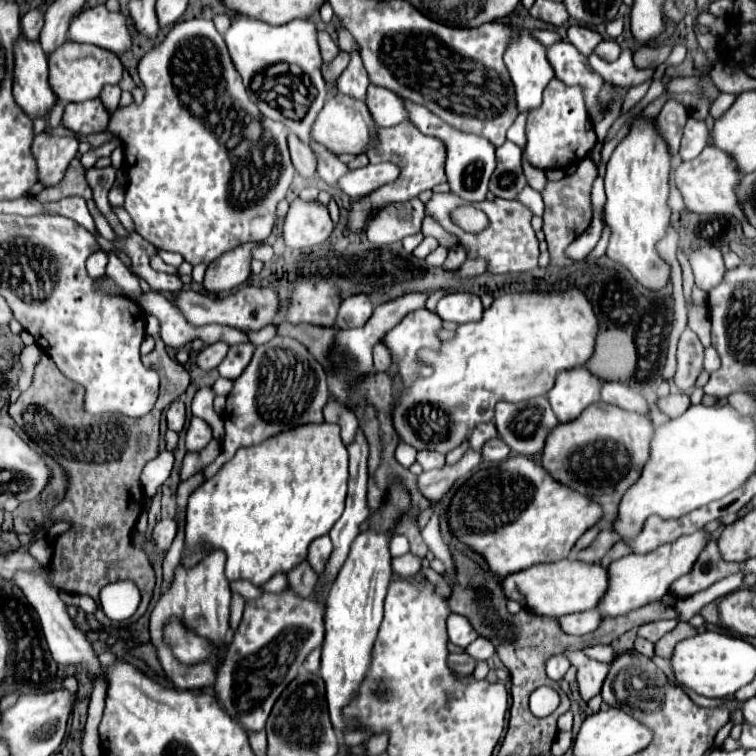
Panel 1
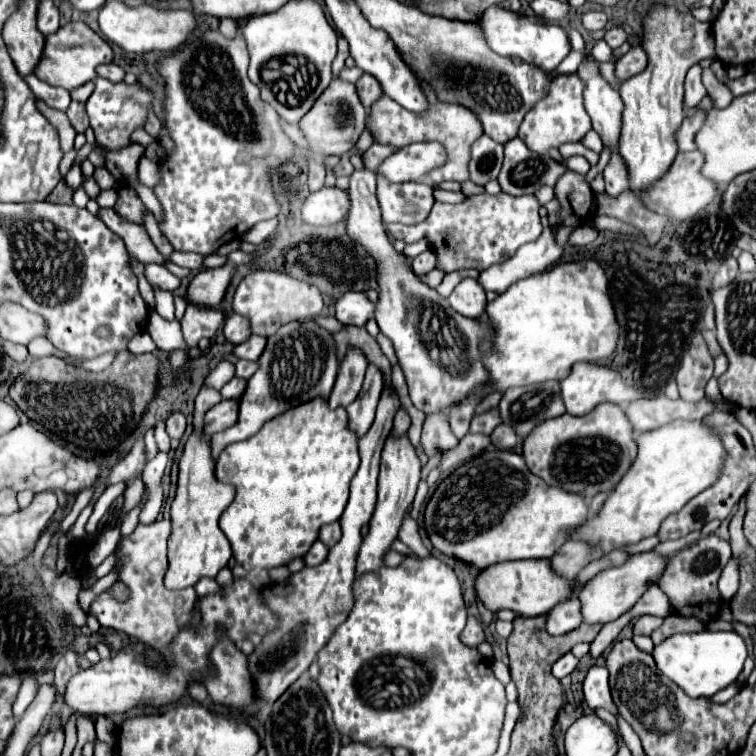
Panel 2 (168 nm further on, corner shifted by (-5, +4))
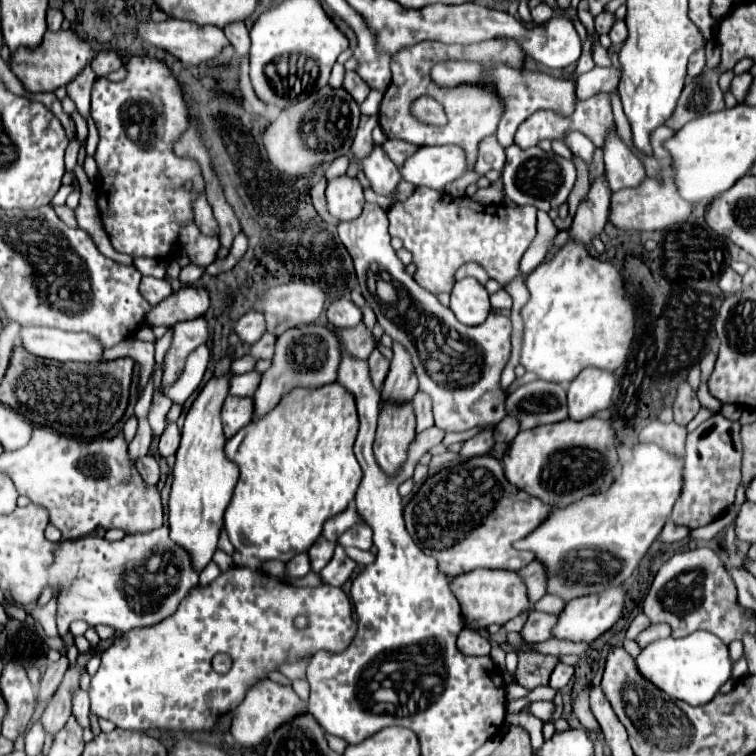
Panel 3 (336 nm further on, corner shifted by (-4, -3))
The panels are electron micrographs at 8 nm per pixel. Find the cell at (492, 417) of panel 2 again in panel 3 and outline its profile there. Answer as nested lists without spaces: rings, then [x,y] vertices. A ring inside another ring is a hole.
[[[364,203],[362,215],[358,219],[340,223],[338,235],[340,235],[340,241],[344,243],[344,247],[348,247],[348,253],[352,255],[362,295],[368,301],[368,305],[374,309],[384,333],[390,335],[392,341],[400,343],[410,353],[414,373],[420,383],[420,391],[424,391],[432,399],[436,427],[440,427],[444,431],[468,431],[474,427],[480,427],[484,431],[494,429],[506,417],[504,391],[498,387],[498,381],[500,381],[500,373],[502,373],[506,361],[510,359],[510,333],[512,333],[510,319],[502,317],[502,315],[488,315],[488,319],[476,327],[468,327],[468,325],[460,323],[454,317],[454,313],[450,311],[450,307],[444,307],[436,299],[436,295],[422,289],[406,273],[406,267],[396,257],[396,251],[390,245],[386,211],[376,203]]]

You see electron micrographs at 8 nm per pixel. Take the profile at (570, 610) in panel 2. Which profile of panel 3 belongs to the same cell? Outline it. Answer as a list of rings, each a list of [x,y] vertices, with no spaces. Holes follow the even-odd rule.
[[[534,609],[534,613],[528,615],[528,621],[522,627],[520,635],[530,643],[542,643],[542,641],[552,639],[552,629],[556,623],[558,623],[558,615],[542,613]]]

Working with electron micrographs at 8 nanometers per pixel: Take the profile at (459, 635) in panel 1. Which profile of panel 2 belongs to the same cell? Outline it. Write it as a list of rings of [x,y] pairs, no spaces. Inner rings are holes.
[[[475,616],[467,618],[467,626],[461,632],[461,642],[465,646],[471,646],[471,648],[477,648],[481,642],[485,642],[485,632]]]

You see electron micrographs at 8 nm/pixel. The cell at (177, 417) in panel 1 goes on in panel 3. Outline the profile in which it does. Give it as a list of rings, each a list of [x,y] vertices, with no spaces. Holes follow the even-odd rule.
[[[170,423],[170,425],[164,429],[164,433],[162,433],[162,437],[160,437],[160,443],[158,443],[160,455],[162,455],[162,457],[174,455],[176,449],[178,449],[178,443],[180,443],[180,431],[178,431],[176,423]]]

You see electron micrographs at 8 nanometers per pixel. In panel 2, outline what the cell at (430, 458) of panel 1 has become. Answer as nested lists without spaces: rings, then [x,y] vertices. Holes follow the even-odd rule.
[[[427,414],[421,432],[421,444],[427,456],[433,456],[435,450],[451,450],[457,446],[457,438],[453,436],[445,414]]]

